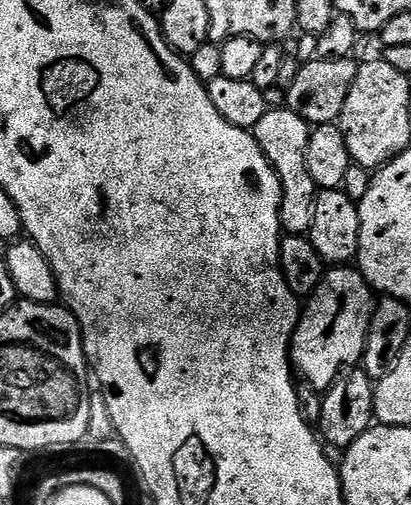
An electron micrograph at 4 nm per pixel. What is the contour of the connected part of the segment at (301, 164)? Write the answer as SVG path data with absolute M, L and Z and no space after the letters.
M285 105L274 111L266 110L263 121L251 128L251 134L257 138L258 145L267 149L273 170L281 178L281 229L285 235L305 235L315 213L319 188L307 169L302 151L309 144L310 130L310 124Z

